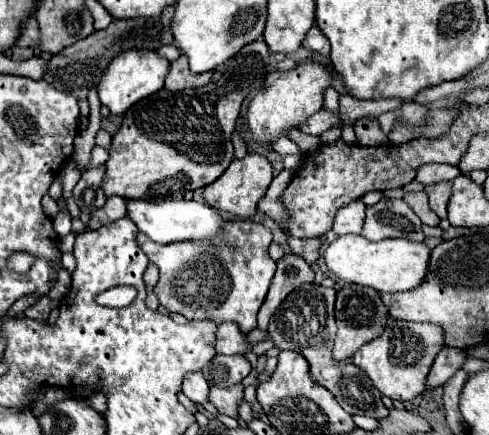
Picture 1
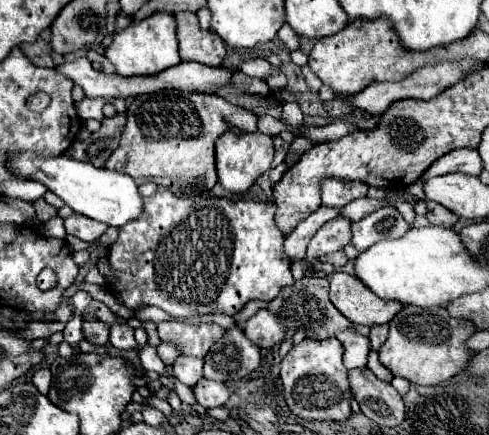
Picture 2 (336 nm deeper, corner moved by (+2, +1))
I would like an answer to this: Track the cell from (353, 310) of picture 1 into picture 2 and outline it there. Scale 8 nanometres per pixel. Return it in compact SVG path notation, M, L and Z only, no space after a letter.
M334 272L328 276L328 280L332 304L354 324L388 324L402 308L400 302L378 298L356 276L350 276L346 272Z

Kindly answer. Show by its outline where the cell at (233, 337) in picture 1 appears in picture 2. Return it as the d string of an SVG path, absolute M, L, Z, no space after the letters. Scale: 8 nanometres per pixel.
M264 308L246 320L244 334L252 344L256 344L258 348L266 348L266 350L274 348L285 338L284 326L280 319Z

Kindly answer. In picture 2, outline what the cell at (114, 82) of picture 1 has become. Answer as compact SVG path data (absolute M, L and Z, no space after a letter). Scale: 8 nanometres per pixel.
M156 14L156 18L146 18L144 22L132 22L122 32L114 34L112 44L106 48L104 56L114 64L116 74L128 76L152 76L160 74L172 66L178 66L178 46L176 46L176 20L172 14Z

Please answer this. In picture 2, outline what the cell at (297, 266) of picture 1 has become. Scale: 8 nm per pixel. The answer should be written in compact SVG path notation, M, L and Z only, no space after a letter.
M334 218L330 222L326 222L316 234L314 238L310 240L308 244L308 250L306 250L306 258L304 258L304 264L306 264L306 274L312 272L314 268L314 260L330 254L330 252L336 252L336 250L342 250L346 244L350 244L350 222L346 218Z

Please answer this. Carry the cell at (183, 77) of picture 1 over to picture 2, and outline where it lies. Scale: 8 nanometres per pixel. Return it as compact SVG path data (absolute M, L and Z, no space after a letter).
M180 12L174 16L178 30L178 48L184 62L200 62L206 66L220 66L226 56L226 46L218 34L200 30L194 12Z

